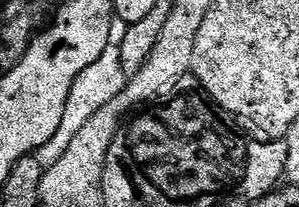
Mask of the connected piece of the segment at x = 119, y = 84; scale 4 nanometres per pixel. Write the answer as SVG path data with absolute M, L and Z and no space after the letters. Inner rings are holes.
M114 20L111 24L111 36L107 40L107 48L103 48L103 56L99 56L99 60L95 60L95 64L91 64L91 68L83 68L83 72L79 72L75 84L71 84L71 92L67 96L67 108L63 112L59 132L55 132L55 136L51 136L48 144L41 147L39 151L42 163L48 164L56 160L67 148L67 144L71 144L75 132L79 132L79 128L83 128L83 124L87 124L87 120L91 120L91 116L95 116L95 112L99 112L99 108L103 108L103 104L115 100L115 96L119 96L123 92L127 76L123 72L123 64L119 60L119 48L123 44L123 36L128 27L128 22Z

